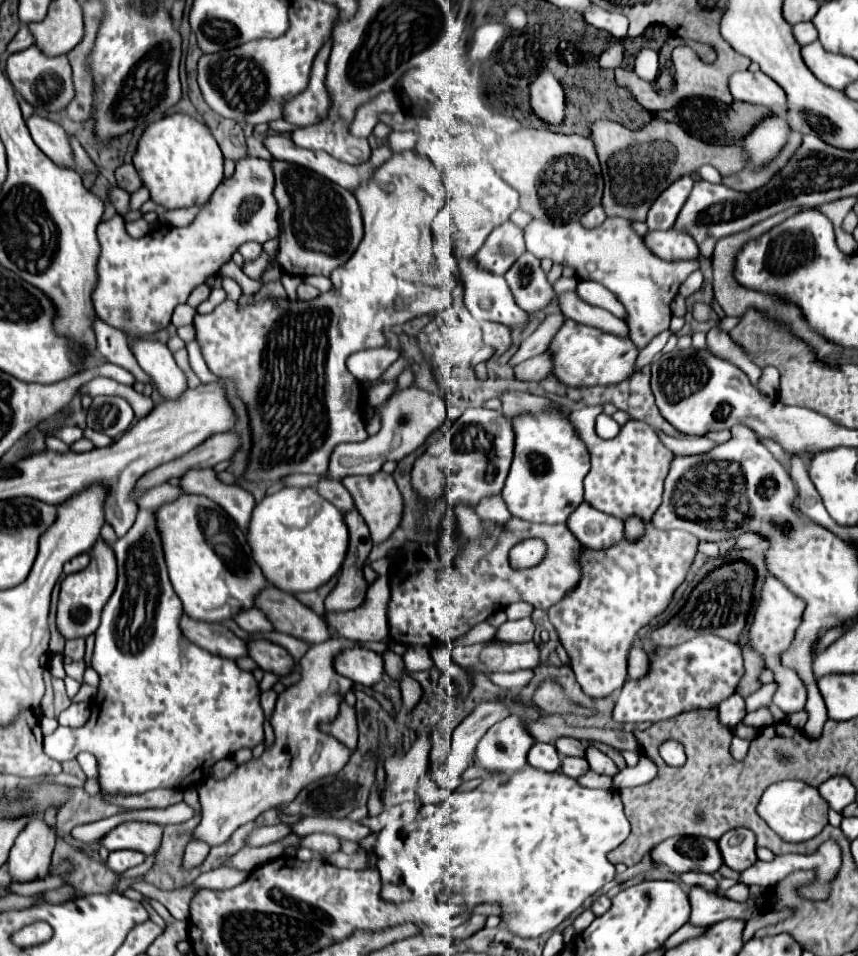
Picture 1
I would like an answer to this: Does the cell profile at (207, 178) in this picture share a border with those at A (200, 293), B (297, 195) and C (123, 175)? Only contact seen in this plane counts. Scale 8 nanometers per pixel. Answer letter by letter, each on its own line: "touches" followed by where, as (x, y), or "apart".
A: apart
B: apart
C: touches (138, 173)

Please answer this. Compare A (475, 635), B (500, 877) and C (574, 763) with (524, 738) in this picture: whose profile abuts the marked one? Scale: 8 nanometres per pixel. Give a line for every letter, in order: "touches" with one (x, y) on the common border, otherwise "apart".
A: apart
B: touches (507, 772)
C: apart

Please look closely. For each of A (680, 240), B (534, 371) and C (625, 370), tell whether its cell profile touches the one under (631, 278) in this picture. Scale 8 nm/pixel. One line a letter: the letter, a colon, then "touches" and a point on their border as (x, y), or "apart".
A: touches (663, 258)
B: apart
C: touches (633, 343)

